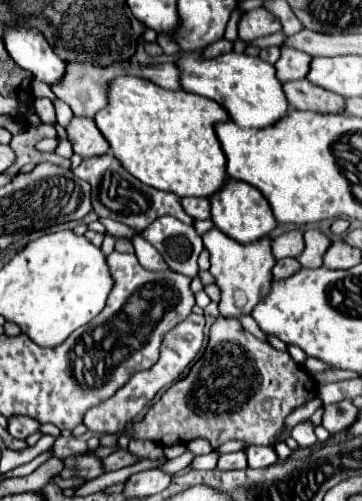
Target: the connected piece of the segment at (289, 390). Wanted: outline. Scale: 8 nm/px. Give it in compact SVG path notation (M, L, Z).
M217 317L209 331L209 343L201 355L201 359L195 361L191 371L185 379L173 383L157 403L149 407L145 417L129 431L103 435L101 445L103 447L115 447L121 435L129 435L131 439L147 439L153 443L161 443L163 447L169 445L183 445L191 439L207 439L213 449L227 441L243 441L249 445L275 445L281 441L281 435L285 431L285 419L301 405L317 397L317 383L309 377L307 369L297 365L289 353L273 349L269 343L259 341L255 335L243 329L243 325L237 319Z

